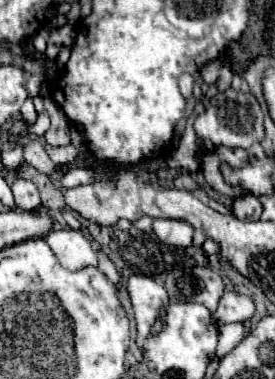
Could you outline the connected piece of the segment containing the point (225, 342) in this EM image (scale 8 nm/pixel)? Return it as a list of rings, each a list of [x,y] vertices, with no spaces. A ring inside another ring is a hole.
[[[230,323],[230,325],[222,325],[218,329],[218,345],[216,348],[216,355],[221,358],[232,349],[236,347],[242,339],[244,339],[244,333],[242,333],[242,323]]]

